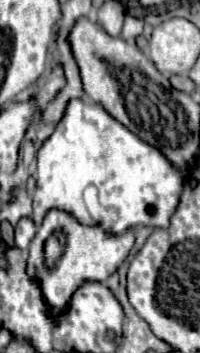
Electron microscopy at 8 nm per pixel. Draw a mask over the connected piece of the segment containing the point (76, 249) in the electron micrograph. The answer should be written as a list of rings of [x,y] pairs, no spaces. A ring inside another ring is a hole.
[[[52,208],[42,226],[38,228],[32,244],[30,244],[30,256],[28,256],[28,268],[36,268],[38,274],[42,276],[42,294],[46,304],[52,308],[52,314],[60,314],[72,292],[86,280],[96,280],[96,282],[104,282],[110,274],[114,274],[118,270],[118,266],[126,260],[128,252],[134,246],[134,230],[126,230],[124,234],[108,234],[98,226],[86,226],[80,224],[70,212]],[[54,230],[62,230],[66,234],[66,248],[62,252],[62,256],[56,260],[54,266],[46,266],[46,256],[44,256],[44,242],[46,238],[54,232]]]

